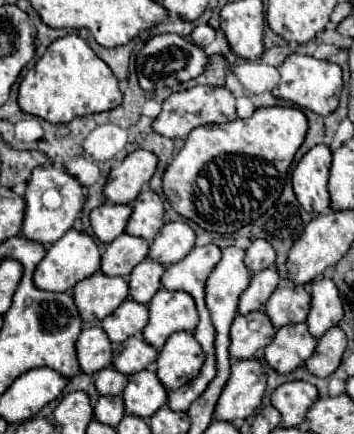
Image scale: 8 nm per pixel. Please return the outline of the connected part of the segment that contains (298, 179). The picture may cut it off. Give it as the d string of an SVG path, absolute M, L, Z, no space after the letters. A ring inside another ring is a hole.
M315 145L297 163L293 171L293 189L303 209L315 213L329 211L331 205L327 191L329 167L331 167L331 149L327 145Z

